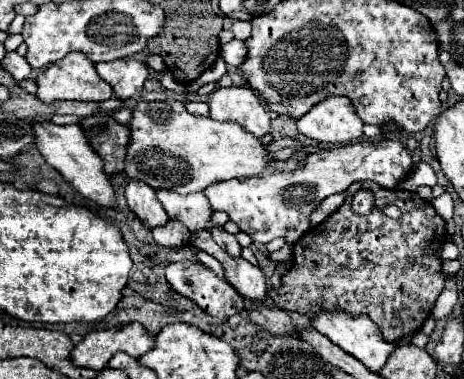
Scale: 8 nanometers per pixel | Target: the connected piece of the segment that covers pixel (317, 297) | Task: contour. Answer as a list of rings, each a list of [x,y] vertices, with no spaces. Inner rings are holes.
[[[356,182],[346,190],[346,204],[342,204],[334,214],[328,216],[328,220],[320,222],[312,230],[308,230],[298,244],[294,244],[292,254],[292,268],[280,278],[278,290],[268,290],[268,296],[272,302],[276,302],[278,308],[286,312],[300,312],[310,316],[310,312],[316,306],[324,306],[326,310],[340,308],[352,316],[366,314],[372,318],[374,324],[378,324],[384,340],[394,342],[396,338],[408,336],[412,332],[418,332],[424,320],[430,316],[430,310],[444,290],[444,276],[440,272],[440,260],[434,256],[434,252],[444,244],[446,228],[444,220],[436,214],[430,202],[422,200],[416,192],[406,190],[386,190],[374,182]],[[358,190],[370,190],[374,194],[374,208],[368,216],[358,216],[352,212],[350,204]],[[396,204],[402,212],[400,220],[392,220],[380,212],[382,206]]]

